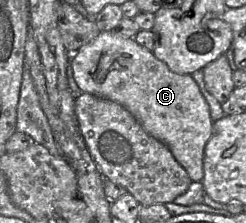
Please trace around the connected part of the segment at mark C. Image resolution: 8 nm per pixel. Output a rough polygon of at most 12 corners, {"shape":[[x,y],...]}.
{"shape":[[100,31],[71,55],[84,93],[123,106],[202,180],[212,134],[191,75]]}

